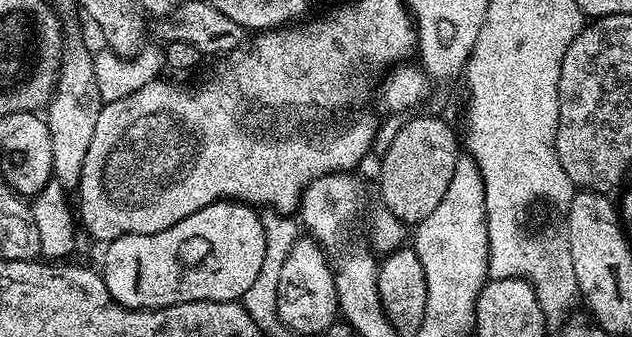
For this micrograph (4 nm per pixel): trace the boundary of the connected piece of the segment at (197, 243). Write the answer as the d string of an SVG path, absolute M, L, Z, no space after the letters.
M221 201L206 205L206 209L198 209L198 213L190 213L190 217L178 221L178 225L170 225L170 229L165 231L113 239L103 248L102 274L106 289L110 289L110 297L114 297L114 301L135 311L194 301L230 303L243 300L246 289L254 285L258 272L262 270L262 261L266 261L266 233L260 217L261 212L247 203Z

